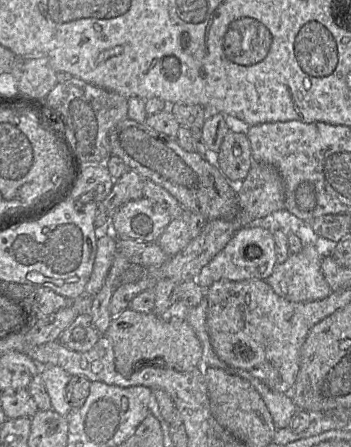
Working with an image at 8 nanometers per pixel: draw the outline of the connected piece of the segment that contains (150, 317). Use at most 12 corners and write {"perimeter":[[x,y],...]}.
{"perimeter":[[127,308],[105,336],[115,368],[141,363],[177,371],[203,367],[186,320],[165,322]]}

